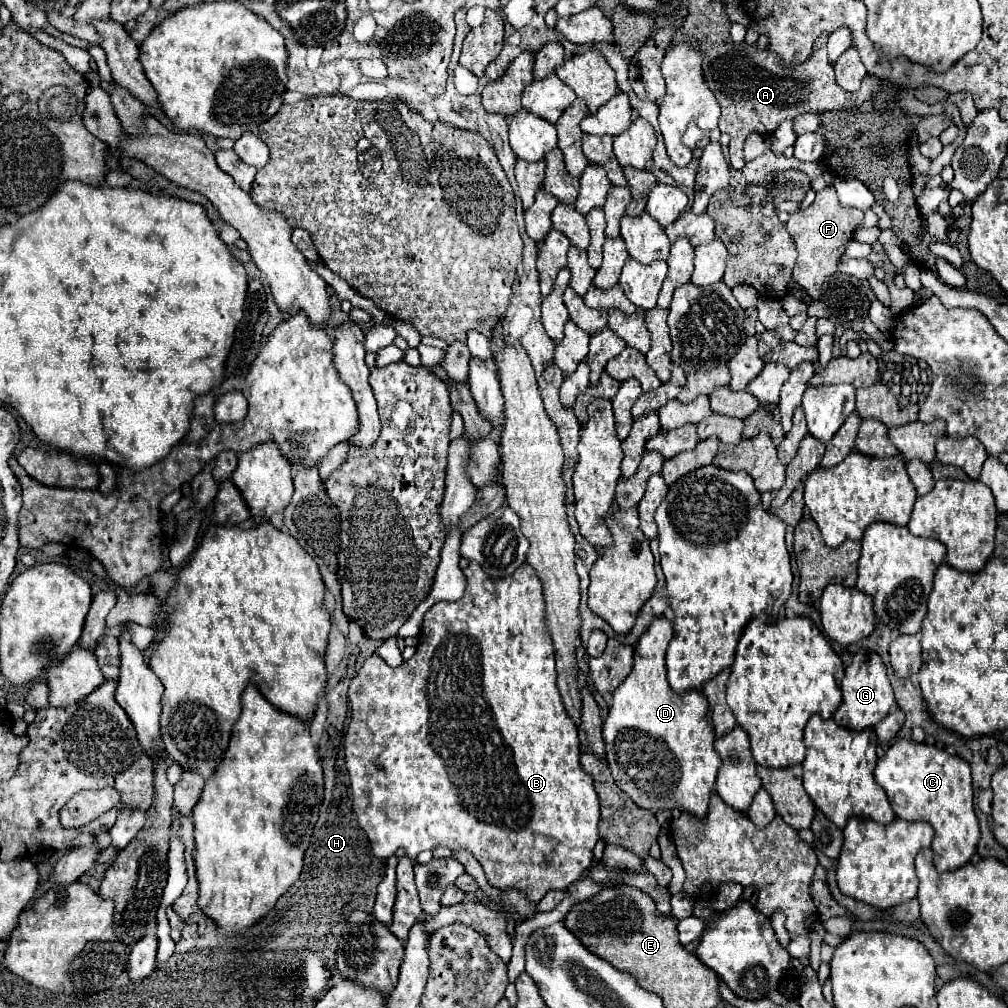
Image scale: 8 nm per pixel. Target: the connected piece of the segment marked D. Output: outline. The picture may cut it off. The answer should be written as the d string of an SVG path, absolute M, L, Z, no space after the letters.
M655 617L647 631L641 635L633 655L633 669L625 677L625 681L613 691L609 715L603 723L603 741L607 747L605 759L617 787L625 791L635 801L635 805L641 805L651 813L659 809L681 809L697 817L705 817L709 795L715 789L715 777L721 761L713 747L715 731L709 721L707 697L697 689L691 689L687 693L675 693L667 683L665 649L671 637L673 625L665 617Z

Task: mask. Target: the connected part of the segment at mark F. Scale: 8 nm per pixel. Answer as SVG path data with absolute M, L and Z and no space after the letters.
M825 187L823 191L817 191L813 205L789 217L787 231L793 237L797 253L799 253L795 269L793 269L793 279L813 299L819 299L823 281L837 271L837 263L845 251L845 245L853 239L853 233L861 225L861 219L863 219L863 211L853 209L853 207L843 207L839 203L839 195L835 187Z

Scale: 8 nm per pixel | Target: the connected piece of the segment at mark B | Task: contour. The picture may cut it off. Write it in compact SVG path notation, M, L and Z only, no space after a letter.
M469 563L469 567L463 573L467 579L465 595L461 597L461 601L455 603L441 601L425 613L419 633L417 653L409 661L403 661L403 665L393 669L381 657L371 655L349 685L351 723L345 737L345 763L351 779L353 811L359 819L361 829L367 833L371 841L373 853L381 859L395 855L399 847L407 851L409 859L415 859L421 851L435 849L437 845L449 849L467 849L481 863L489 885L499 889L515 887L527 893L531 901L541 901L547 891L567 889L569 885L577 883L591 867L593 847L599 841L597 791L593 785L593 777L589 777L589 773L581 769L577 727L567 715L561 695L555 687L557 683L555 649L545 629L545 619L543 619L545 605L537 573L527 563L523 563L513 575L503 579L487 577L477 563Z

